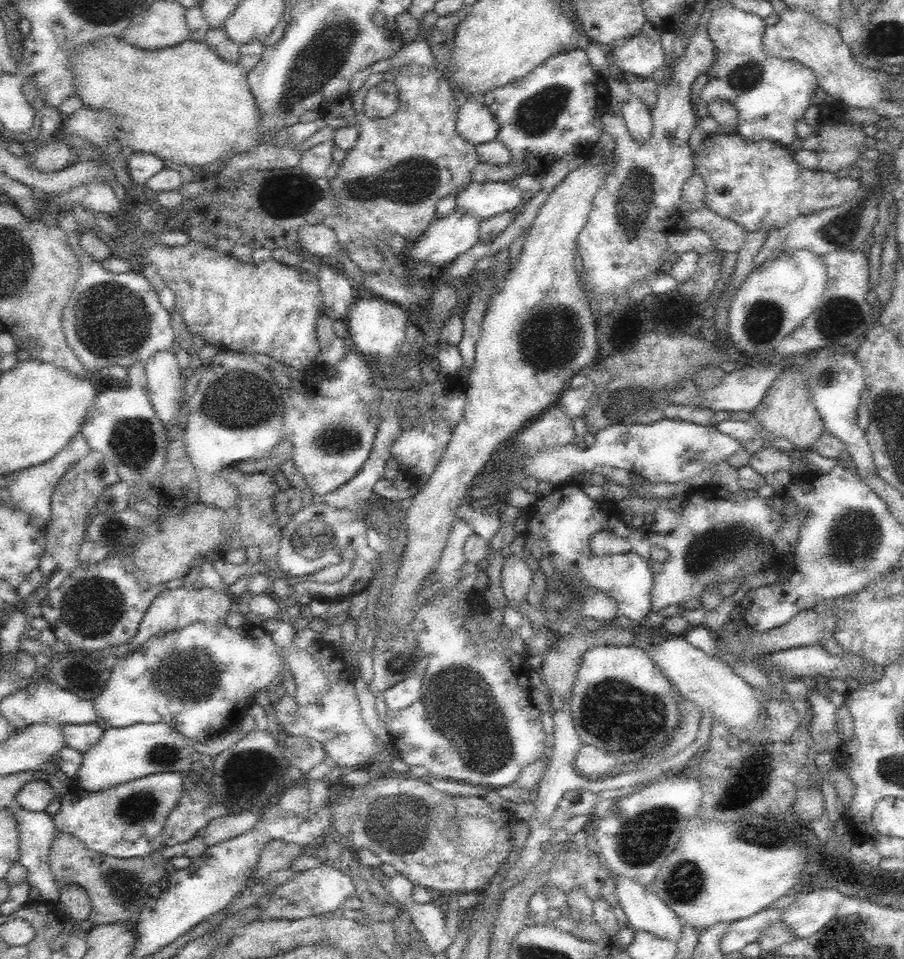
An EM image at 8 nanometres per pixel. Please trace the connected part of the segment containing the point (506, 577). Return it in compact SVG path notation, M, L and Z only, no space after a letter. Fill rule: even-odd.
M513 553L504 557L504 566L501 572L501 586L508 603L526 599L526 593L532 584L533 572L523 556Z

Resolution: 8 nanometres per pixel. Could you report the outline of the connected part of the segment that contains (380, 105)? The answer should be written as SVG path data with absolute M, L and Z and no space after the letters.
M380 80L364 96L363 111L370 118L388 118L399 106L399 90L394 84Z

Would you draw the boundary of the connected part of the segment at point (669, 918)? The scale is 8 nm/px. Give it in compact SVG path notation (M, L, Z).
M619 876L616 894L620 907L628 919L628 927L635 931L645 930L658 938L678 942L682 938L684 924L664 901L654 892L633 880Z

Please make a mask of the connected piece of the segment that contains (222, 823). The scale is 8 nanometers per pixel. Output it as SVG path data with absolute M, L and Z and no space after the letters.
M244 810L234 816L222 816L210 822L201 832L200 837L208 845L220 844L226 840L236 838L259 824L261 817Z

